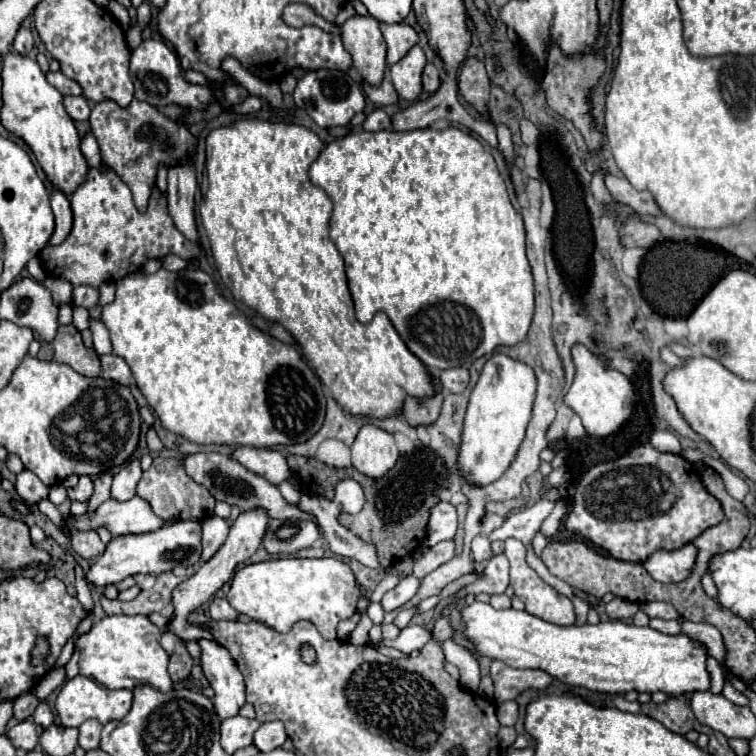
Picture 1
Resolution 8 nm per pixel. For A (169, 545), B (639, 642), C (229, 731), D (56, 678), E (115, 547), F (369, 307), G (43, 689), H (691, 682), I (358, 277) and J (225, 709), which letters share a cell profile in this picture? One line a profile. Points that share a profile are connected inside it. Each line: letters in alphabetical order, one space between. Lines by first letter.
A E
B H
C
D G
F I
J

